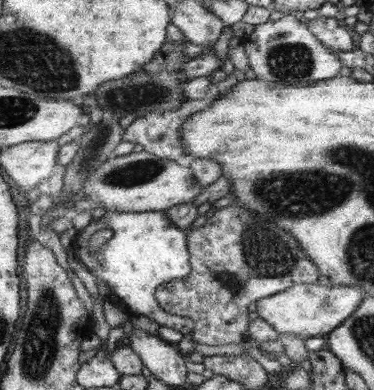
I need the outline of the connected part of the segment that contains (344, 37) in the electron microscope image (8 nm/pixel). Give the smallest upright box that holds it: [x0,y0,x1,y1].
[307,16,358,51]

